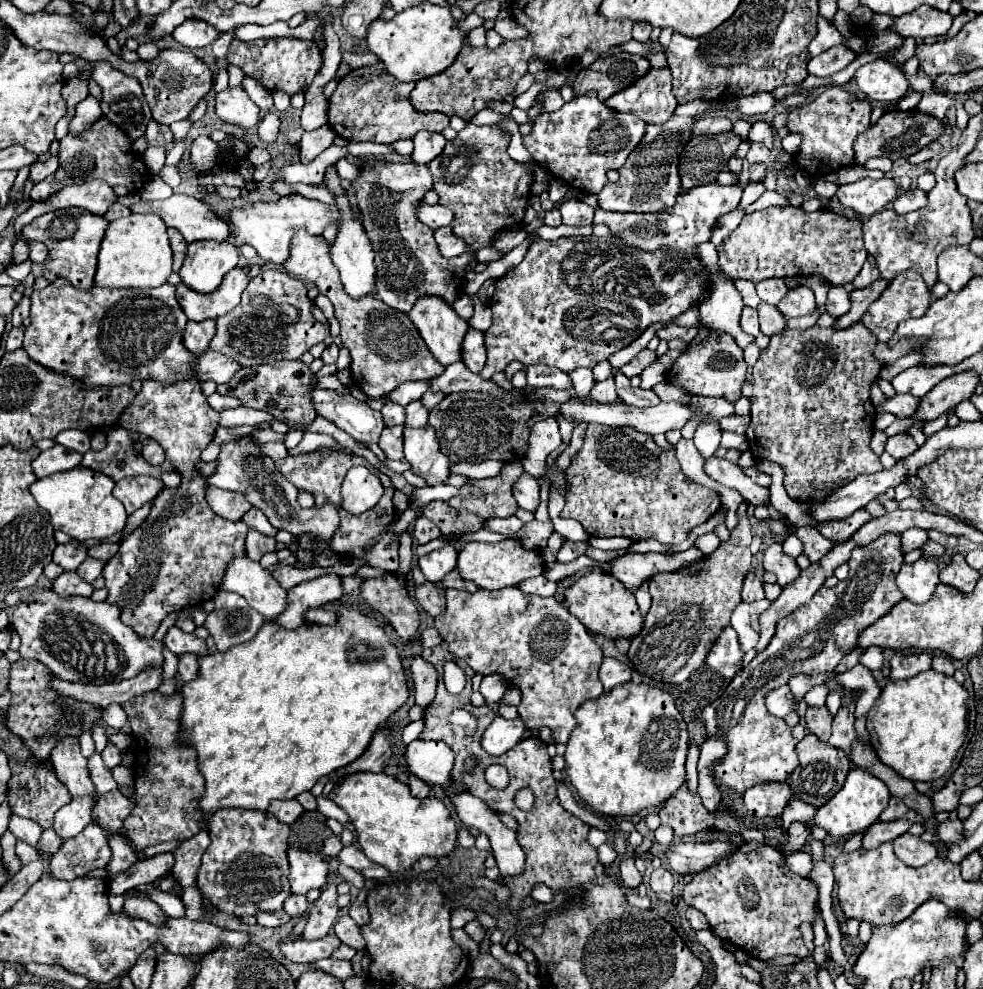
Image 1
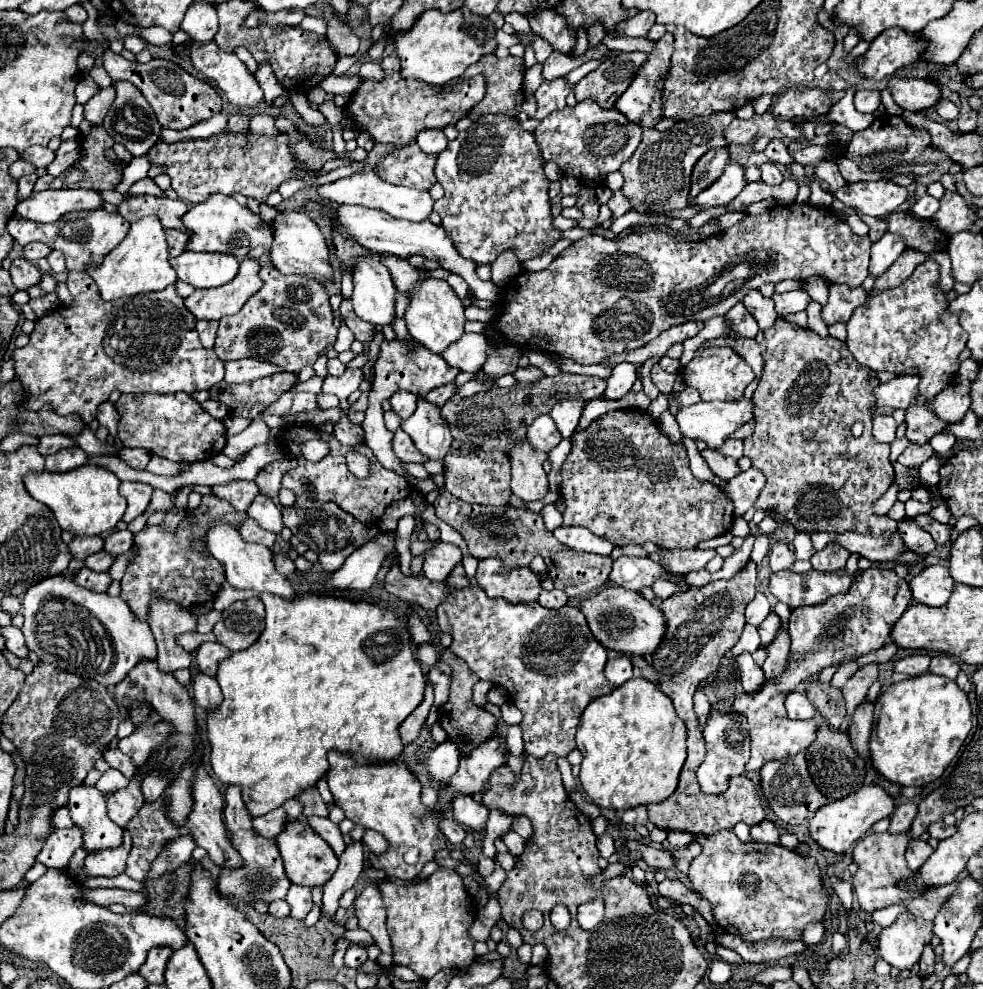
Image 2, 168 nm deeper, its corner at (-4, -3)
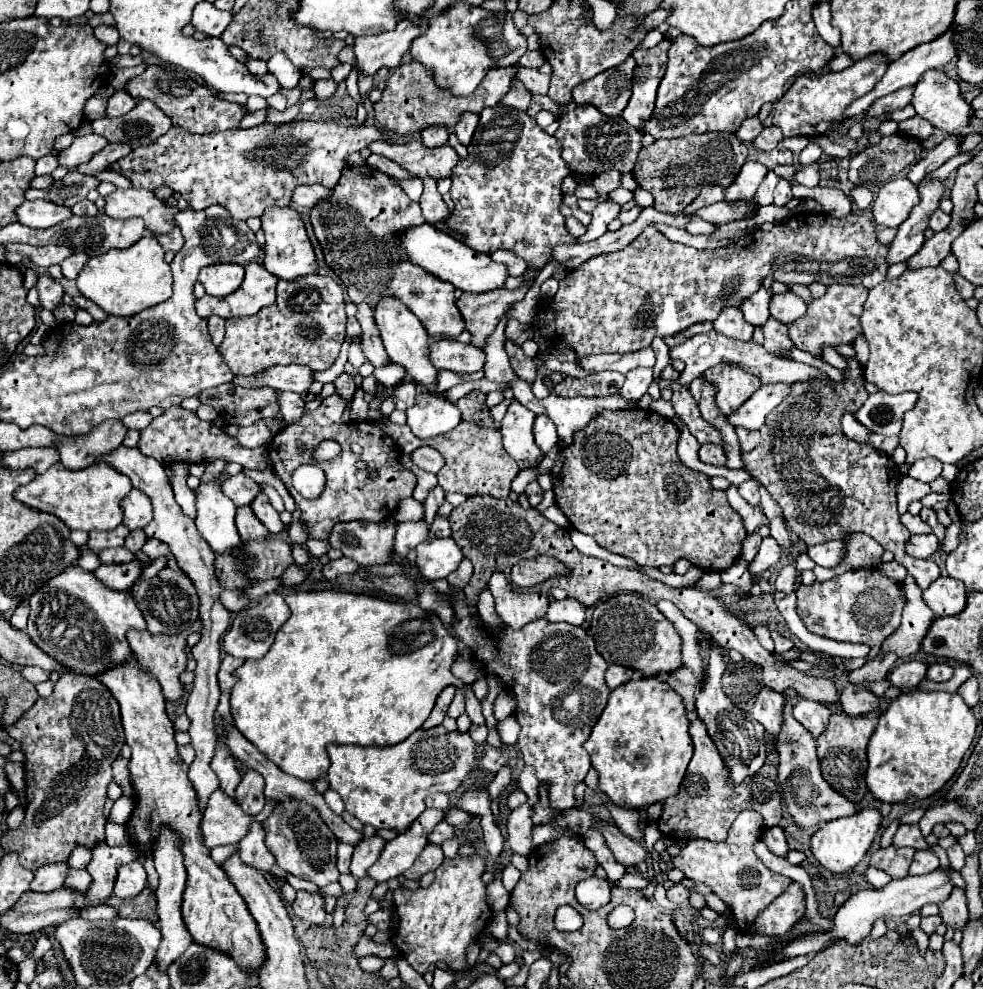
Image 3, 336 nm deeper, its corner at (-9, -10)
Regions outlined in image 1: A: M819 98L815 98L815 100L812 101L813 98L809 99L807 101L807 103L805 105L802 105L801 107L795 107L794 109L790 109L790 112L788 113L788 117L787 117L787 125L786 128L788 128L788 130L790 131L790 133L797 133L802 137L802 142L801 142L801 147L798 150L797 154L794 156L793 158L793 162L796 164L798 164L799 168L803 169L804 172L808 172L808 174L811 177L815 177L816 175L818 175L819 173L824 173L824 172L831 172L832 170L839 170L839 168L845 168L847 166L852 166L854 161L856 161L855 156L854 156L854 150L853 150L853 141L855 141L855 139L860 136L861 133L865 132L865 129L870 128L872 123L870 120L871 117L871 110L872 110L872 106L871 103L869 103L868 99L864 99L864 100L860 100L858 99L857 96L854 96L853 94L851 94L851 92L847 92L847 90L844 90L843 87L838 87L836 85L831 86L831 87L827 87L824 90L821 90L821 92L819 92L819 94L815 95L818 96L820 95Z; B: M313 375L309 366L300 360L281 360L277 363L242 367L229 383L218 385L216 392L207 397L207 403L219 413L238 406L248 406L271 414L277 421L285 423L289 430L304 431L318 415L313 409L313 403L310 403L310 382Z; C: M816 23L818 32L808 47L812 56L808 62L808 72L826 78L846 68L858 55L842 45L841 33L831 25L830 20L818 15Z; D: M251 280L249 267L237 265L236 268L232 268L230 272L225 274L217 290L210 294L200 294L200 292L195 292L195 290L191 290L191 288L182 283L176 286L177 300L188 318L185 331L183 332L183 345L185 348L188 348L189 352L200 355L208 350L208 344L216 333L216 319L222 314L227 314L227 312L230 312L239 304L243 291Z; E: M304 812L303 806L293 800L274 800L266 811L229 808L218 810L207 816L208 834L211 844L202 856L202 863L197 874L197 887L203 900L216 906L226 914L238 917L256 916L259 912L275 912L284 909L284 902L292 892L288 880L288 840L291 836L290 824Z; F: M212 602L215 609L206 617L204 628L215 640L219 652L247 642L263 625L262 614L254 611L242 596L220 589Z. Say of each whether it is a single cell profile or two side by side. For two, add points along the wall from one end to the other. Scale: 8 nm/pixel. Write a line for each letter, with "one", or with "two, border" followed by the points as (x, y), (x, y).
A: one
B: two, border (216, 391), (222, 395), (230, 395), (236, 398), (242, 405)
C: two, border (841, 45), (833, 45), (812, 57)
D: two, border (215, 319), (205, 318), (188, 321)
E: two, border (266, 811), (265, 813), (268, 816), (289, 825)
F: one

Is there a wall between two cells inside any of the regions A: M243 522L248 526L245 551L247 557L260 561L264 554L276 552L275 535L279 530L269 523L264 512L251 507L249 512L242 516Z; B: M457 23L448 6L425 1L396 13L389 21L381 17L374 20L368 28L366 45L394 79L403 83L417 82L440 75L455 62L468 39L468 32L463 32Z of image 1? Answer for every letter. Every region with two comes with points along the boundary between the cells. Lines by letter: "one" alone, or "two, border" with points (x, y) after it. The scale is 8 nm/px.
A: two, border (248, 528), (252, 527), (265, 535), (273, 537)
B: one

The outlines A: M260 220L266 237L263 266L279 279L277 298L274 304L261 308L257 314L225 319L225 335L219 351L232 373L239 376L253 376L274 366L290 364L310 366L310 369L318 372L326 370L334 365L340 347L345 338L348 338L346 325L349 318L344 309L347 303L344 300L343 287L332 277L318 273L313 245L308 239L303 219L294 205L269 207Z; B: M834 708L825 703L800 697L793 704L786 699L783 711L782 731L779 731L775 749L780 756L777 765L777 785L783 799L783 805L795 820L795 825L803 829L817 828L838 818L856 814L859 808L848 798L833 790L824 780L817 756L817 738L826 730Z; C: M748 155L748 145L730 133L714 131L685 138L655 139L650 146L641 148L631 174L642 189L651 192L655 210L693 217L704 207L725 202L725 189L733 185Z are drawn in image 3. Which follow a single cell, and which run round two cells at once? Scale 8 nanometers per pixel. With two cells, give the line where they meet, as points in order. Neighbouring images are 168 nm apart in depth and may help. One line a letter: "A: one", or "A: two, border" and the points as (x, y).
A: two, border (317, 273), (307, 273), (292, 280), (279, 281)
B: two, border (793, 704), (792, 715), (816, 739)
C: two, border (724, 189), (719, 185), (705, 186), (683, 210), (683, 213)

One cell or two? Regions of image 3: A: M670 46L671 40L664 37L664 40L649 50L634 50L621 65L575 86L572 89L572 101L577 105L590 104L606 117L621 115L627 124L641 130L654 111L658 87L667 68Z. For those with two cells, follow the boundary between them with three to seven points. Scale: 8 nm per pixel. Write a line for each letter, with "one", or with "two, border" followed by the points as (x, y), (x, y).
A: two, border (631, 55), (635, 62), (631, 78), (631, 94), (621, 115)

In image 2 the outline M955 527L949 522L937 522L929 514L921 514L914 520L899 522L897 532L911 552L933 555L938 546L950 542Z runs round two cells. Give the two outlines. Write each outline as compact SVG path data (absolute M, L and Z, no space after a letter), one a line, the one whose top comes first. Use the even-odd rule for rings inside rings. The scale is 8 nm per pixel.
M921 514L914 517L918 527L924 528L937 543L937 546L944 546L950 542L951 533L955 527L949 522L937 522L936 519L931 519L929 514Z
M913 519L899 522L897 532L905 541L905 546L911 552L933 555L937 551L938 546L935 540L924 528L918 527Z

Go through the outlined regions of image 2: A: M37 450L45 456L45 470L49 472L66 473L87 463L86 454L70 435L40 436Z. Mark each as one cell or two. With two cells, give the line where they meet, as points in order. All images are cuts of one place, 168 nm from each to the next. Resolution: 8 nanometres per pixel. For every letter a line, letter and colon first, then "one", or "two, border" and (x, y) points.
A: two, border (76, 446), (61, 448), (57, 452), (45, 456)

